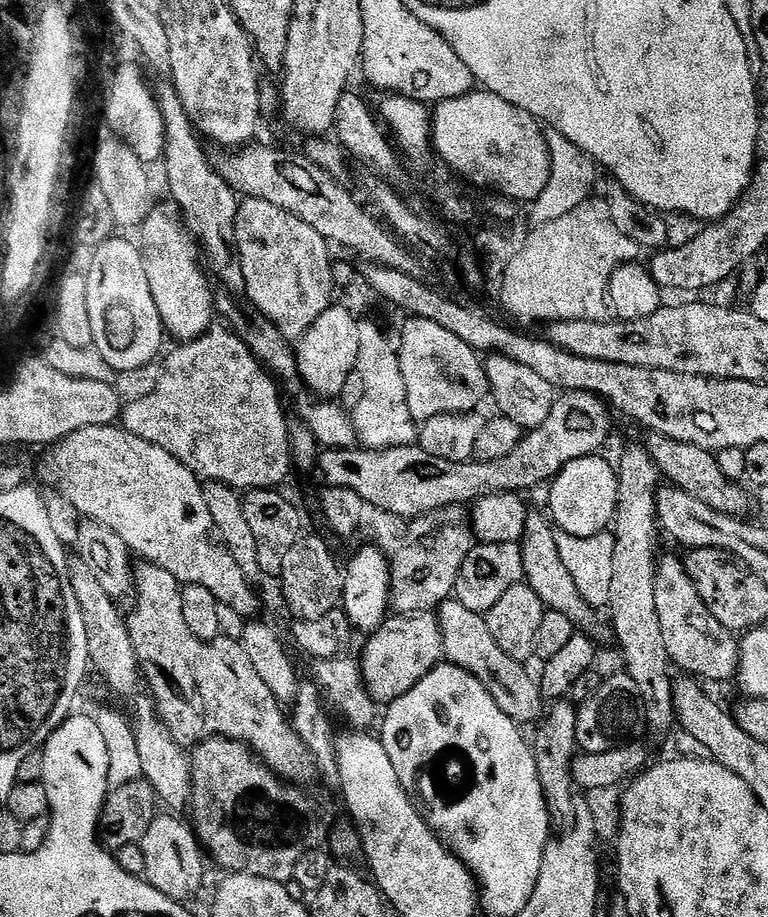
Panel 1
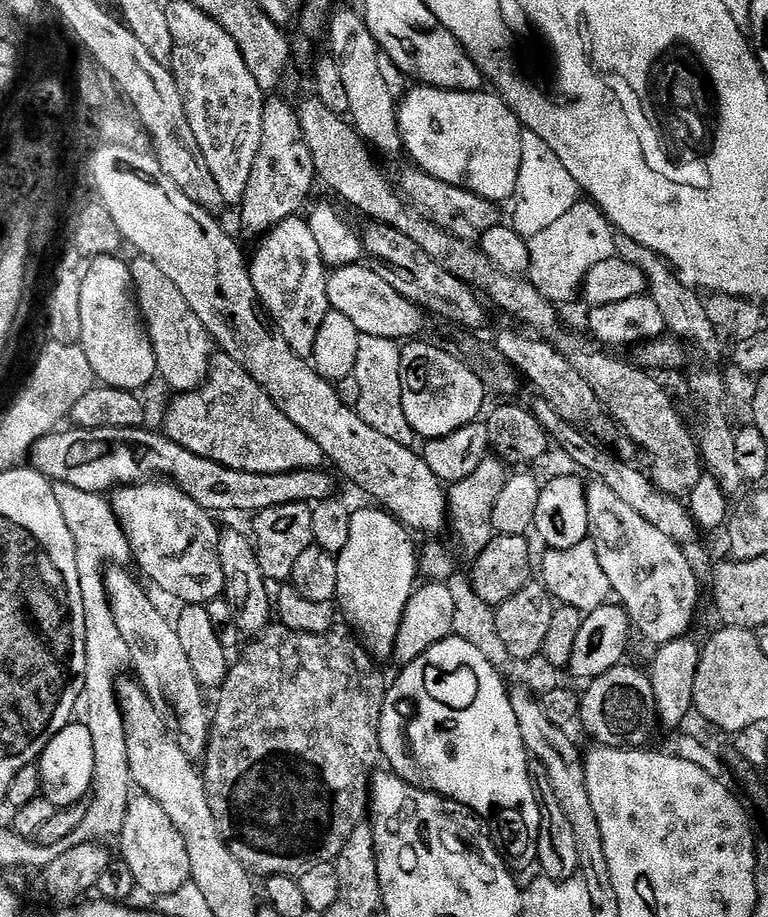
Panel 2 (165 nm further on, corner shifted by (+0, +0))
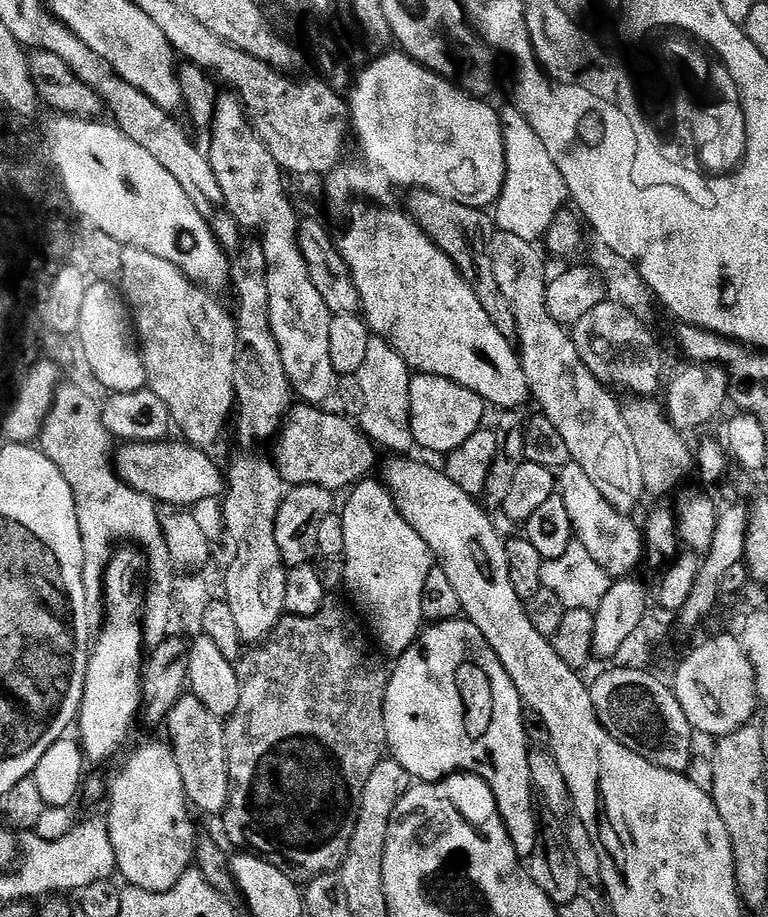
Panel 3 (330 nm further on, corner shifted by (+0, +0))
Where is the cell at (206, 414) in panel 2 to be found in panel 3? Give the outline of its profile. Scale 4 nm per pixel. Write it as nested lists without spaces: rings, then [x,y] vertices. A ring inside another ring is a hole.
[[[303,402],[289,407],[274,440],[274,463],[280,469],[280,477],[284,479],[285,485],[322,486],[336,494],[339,488],[351,489],[353,484],[359,484],[371,473],[368,471],[376,464],[378,448],[349,417],[324,410],[323,407]]]

